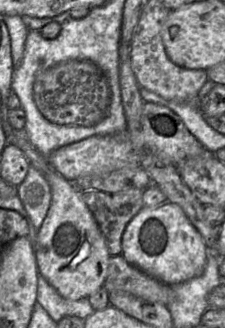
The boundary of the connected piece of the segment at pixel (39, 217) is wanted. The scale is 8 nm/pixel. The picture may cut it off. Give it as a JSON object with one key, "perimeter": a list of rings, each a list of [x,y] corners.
{"perimeter":[[[30,165],[25,179],[17,186],[17,193],[37,235],[51,203],[49,183],[35,167]]]}

